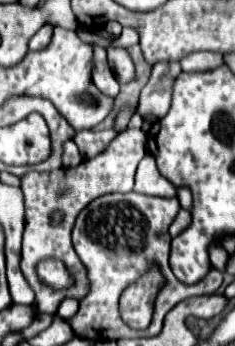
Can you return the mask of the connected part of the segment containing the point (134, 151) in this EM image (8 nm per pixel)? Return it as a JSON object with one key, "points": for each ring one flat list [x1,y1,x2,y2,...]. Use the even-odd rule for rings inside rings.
{"points":[[123,130,119,132,105,152,99,156,81,162,77,168,61,168,53,172,29,172,21,178,21,190,23,190,25,212,27,212,27,224,25,224,20,268,31,288,35,290,35,310,37,312,49,312,55,314,59,302,63,298,83,298,87,294,87,272,85,266,79,262,73,244,71,244,71,230,75,224,77,214,95,198,111,194,111,192,131,192,133,190,133,178,139,160,147,154,147,140,143,130],[53,210,61,210,65,214,63,224,53,226,49,222,49,216],[45,258,55,258,65,264,65,268,75,278,75,284,67,290,53,290,51,286,39,282,37,276,37,264]]}

